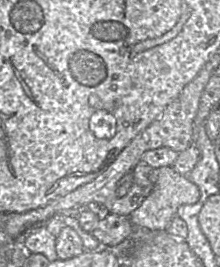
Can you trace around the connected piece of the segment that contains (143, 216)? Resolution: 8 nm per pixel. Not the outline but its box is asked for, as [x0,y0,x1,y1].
[129,166,200,231]

